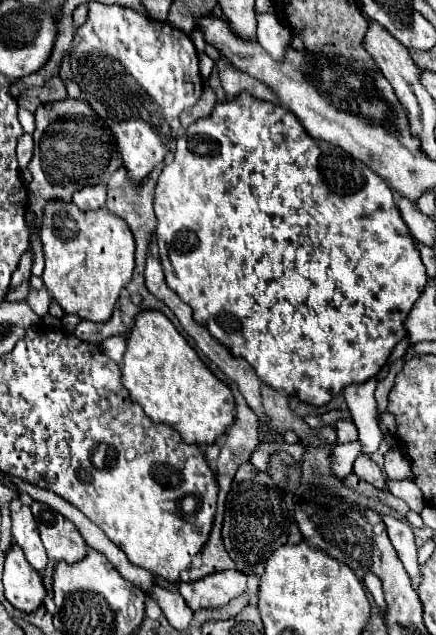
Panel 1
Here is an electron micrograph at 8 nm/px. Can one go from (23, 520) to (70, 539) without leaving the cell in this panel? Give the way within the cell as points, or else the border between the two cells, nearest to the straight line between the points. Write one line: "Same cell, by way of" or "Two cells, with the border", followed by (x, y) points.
Two cells, with the border (30, 507), (32, 514), (34, 515), (35, 521), (37, 522), (39, 533), (41, 536), (41, 541), (45, 546), (48, 555), (48, 560)

